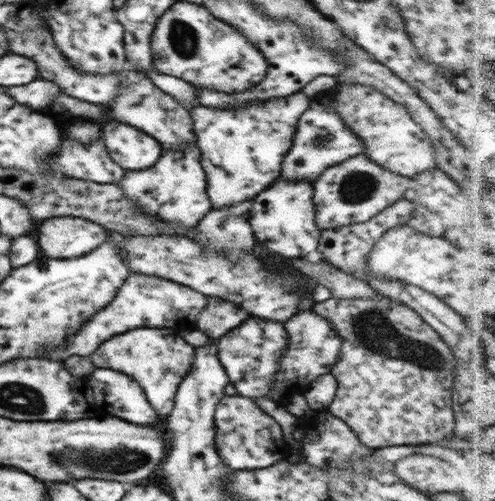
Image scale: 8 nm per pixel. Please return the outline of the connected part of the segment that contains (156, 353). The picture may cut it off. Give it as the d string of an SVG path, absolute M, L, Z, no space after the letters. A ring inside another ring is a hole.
M137 327L111 336L91 354L97 368L112 369L131 376L145 392L147 401L160 418L172 413L178 385L184 381L193 364L195 348L181 336L179 329Z

